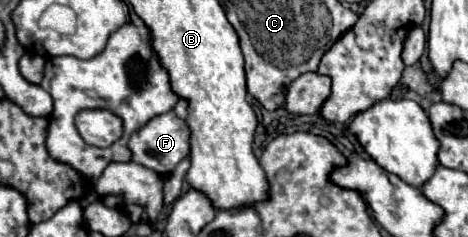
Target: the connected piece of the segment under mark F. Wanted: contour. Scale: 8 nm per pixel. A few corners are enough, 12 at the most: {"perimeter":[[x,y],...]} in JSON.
{"perimeter":[[173,111],[129,139],[133,161],[169,175],[191,131]]}

